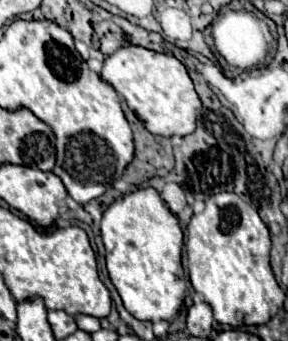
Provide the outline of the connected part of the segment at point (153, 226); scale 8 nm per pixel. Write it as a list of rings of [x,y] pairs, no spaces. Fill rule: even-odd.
[[[153,187],[137,189],[133,193],[127,193],[123,199],[115,201],[113,205],[109,205],[101,221],[101,239],[105,245],[109,279],[115,285],[117,293],[121,295],[125,309],[139,321],[151,321],[151,323],[171,321],[181,309],[181,303],[185,299],[185,289],[187,289],[187,281],[181,265],[183,231],[179,227],[177,217],[161,201],[159,193]]]

